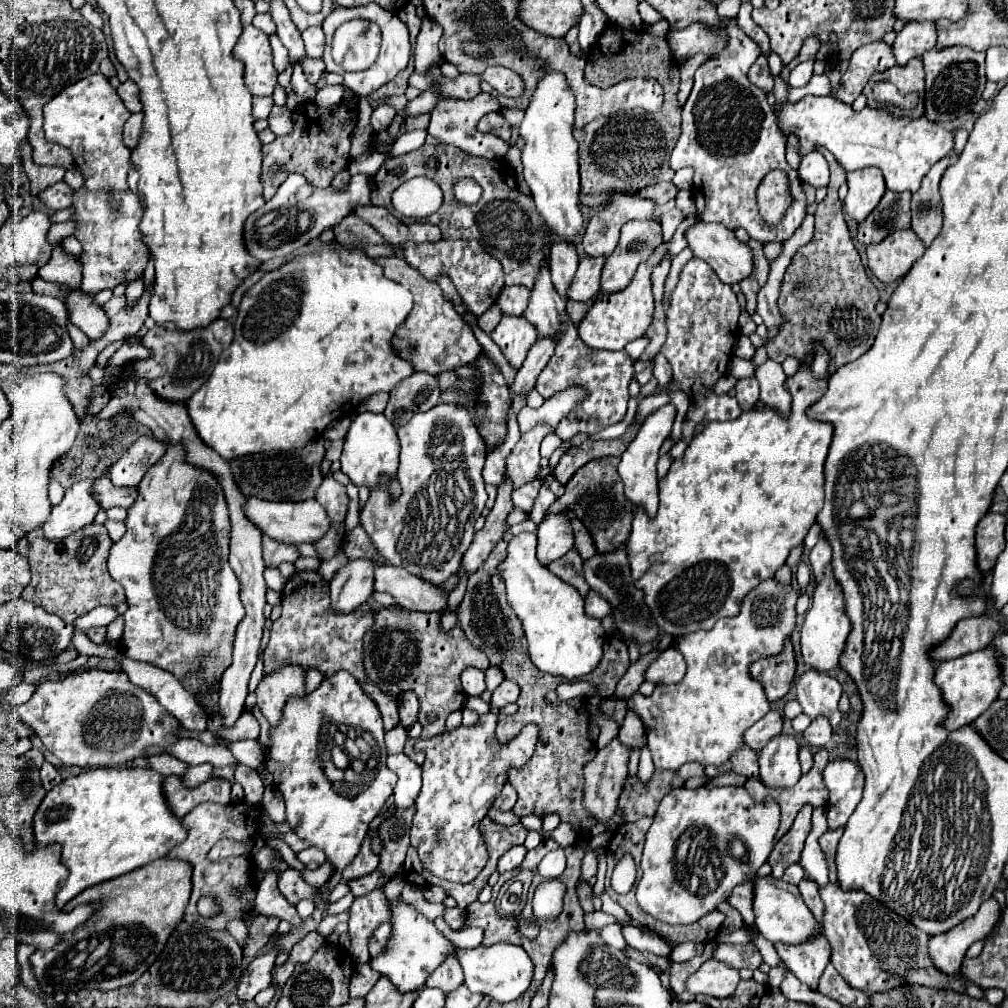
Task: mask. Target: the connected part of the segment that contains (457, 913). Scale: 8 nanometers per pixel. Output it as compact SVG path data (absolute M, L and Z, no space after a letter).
M458 907L446 909L446 913L444 913L444 921L448 923L450 929L458 931L458 929L464 927L464 913L466 913L466 911L462 911L462 909L458 909Z

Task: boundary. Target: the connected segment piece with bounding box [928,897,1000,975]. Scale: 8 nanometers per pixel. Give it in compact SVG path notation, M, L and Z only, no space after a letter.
M990 897L968 921L962 921L948 933L934 935L928 941L928 949L936 967L948 975L958 973L956 969L960 969L960 963L966 957L970 945L986 939L998 921L1000 921L1000 903L994 897Z

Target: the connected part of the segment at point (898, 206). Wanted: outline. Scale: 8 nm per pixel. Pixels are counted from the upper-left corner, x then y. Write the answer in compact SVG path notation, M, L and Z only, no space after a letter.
M886 191L878 207L858 223L858 241L868 247L880 243L888 233L910 227L910 193Z

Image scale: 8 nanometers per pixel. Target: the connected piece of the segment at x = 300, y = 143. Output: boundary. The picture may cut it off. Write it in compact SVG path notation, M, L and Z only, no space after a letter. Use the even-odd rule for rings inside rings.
M310 103L310 121L306 119L306 129L300 131L296 125L296 131L286 137L278 137L274 143L262 147L264 165L262 165L262 183L264 183L264 197L266 201L274 197L278 187L284 183L284 179L290 173L304 175L314 187L328 187L336 173L340 173L350 159L350 137L356 127L356 113L358 105L354 103L340 103L334 107L318 107L316 103ZM320 163L320 167L318 167ZM272 165L278 165L280 169L272 173ZM326 169L326 171L324 171Z

